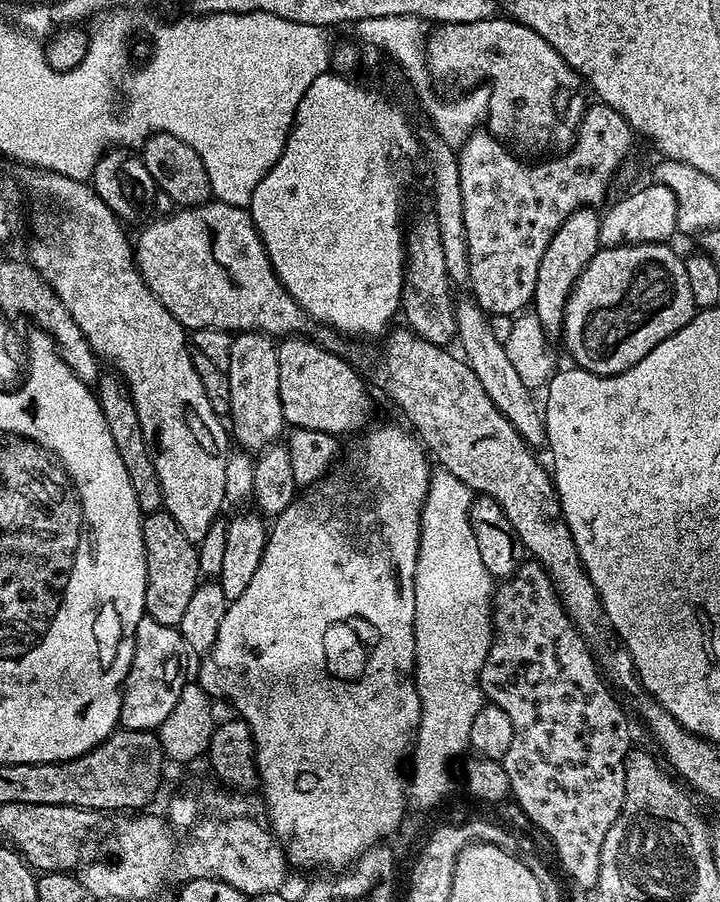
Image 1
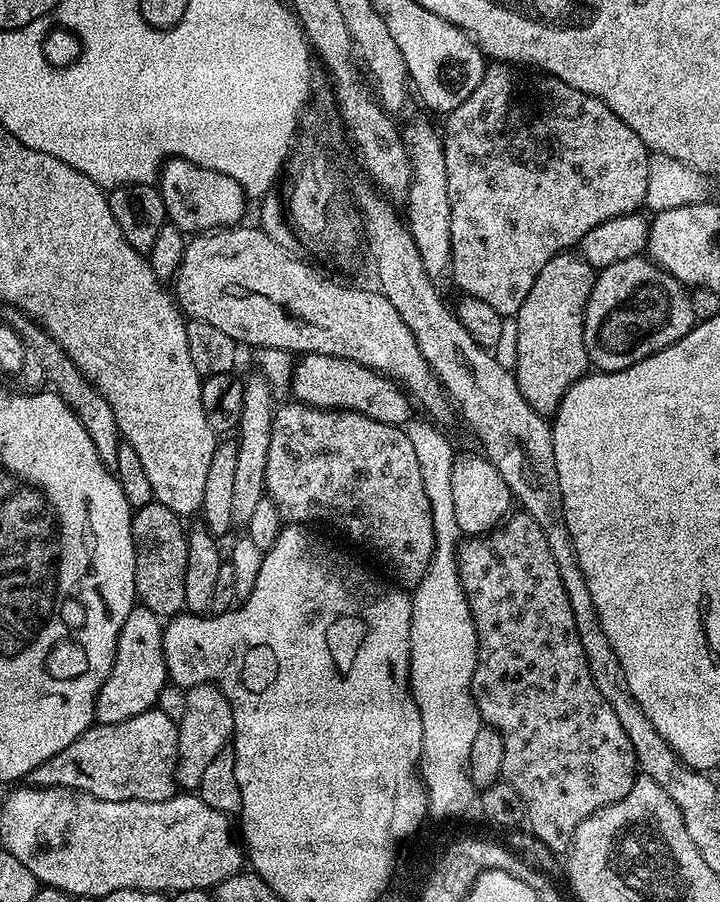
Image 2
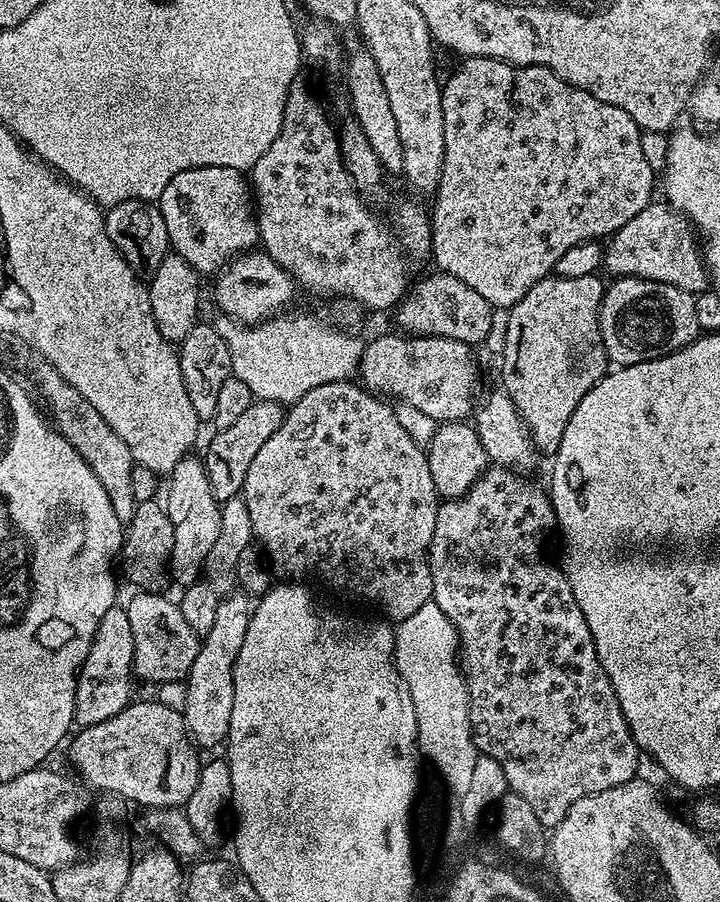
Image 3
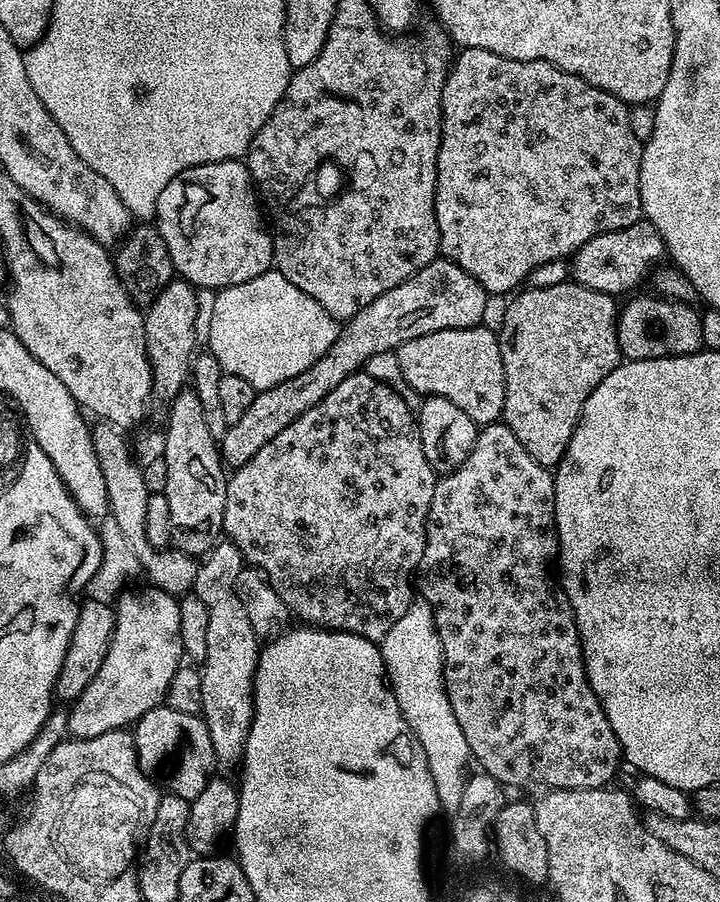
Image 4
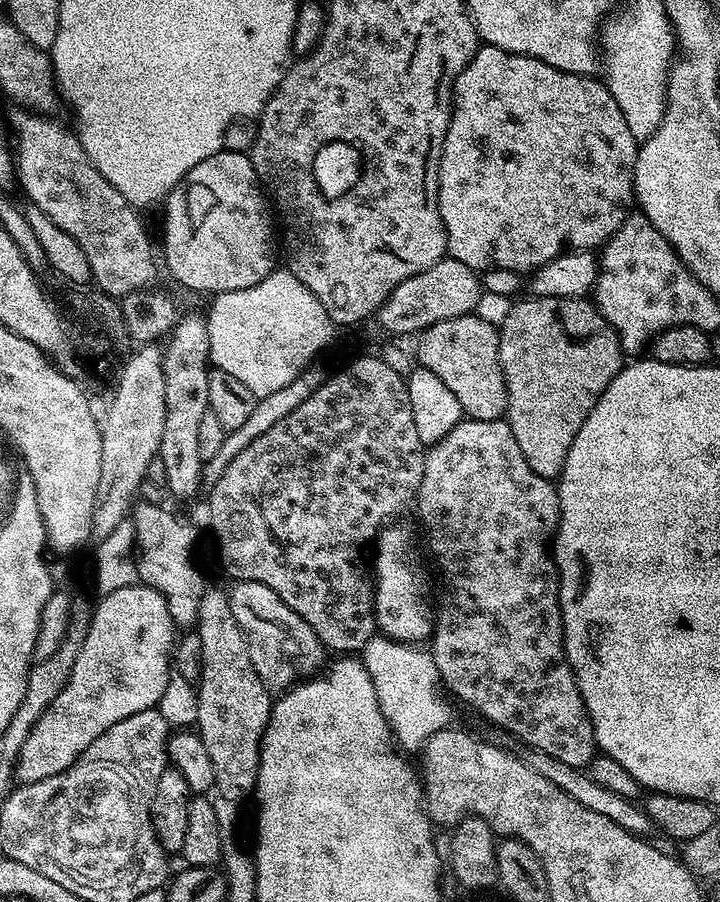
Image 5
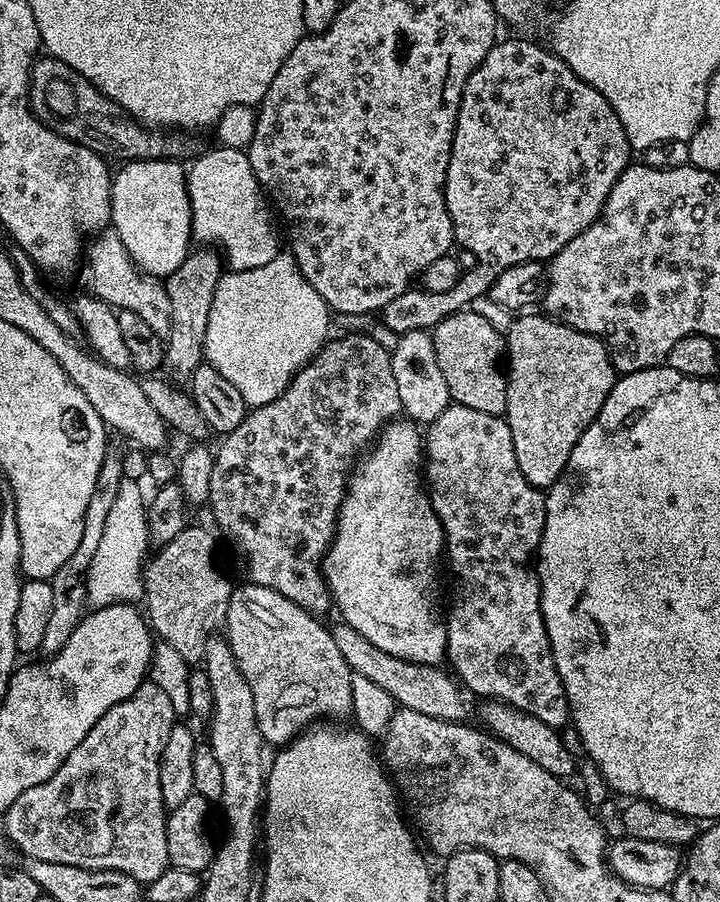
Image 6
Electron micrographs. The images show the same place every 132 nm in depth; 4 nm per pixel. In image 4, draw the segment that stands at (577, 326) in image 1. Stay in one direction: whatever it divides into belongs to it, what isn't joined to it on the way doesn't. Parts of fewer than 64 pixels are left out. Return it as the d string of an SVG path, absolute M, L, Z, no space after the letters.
M633 295L628 305L619 309L616 317L618 346L621 357L629 360L653 360L694 354L704 348L700 312L683 300L665 300L659 295Z

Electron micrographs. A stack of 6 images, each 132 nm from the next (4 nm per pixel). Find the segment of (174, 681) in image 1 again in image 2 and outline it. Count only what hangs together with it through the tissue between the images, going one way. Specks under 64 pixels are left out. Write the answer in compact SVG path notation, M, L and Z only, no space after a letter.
M133 606L130 614L126 614L126 622L122 622L122 630L118 634L110 674L102 682L96 699L95 723L126 722L126 718L134 718L134 714L142 714L159 705L162 690L169 683L162 654L163 637L164 624L161 617L156 616L150 609Z

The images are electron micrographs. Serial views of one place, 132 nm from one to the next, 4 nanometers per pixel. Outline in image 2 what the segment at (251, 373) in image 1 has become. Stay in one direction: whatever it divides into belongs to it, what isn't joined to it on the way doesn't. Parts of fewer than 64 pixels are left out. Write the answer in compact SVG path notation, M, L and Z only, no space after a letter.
M254 374L244 380L244 394L242 405L242 416L238 427L240 437L234 440L236 453L238 454L238 463L236 465L234 477L234 495L232 512L233 525L247 526L250 518L254 515L254 506L258 502L266 499L266 462L270 449L271 428L274 413L274 403L272 396L274 389L268 384L267 379L261 374Z

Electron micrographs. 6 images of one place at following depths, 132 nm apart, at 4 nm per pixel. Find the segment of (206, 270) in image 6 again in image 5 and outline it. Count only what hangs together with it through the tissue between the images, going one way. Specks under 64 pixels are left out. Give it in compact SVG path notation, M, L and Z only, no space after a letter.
M181 315L163 347L166 374L166 430L162 430L158 459L166 466L167 491L172 491L180 500L194 495L202 488L200 472L204 469L205 461L198 450L198 430L202 418L209 411L210 338L207 336L207 324L208 321L203 315Z

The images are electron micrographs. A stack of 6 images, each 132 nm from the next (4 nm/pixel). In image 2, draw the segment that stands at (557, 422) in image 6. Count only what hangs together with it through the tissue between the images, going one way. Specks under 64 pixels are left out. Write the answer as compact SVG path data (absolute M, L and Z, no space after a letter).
M569 250L560 252L534 278L534 286L530 286L530 294L526 294L526 302L516 311L518 326L517 360L514 375L518 382L518 390L522 390L522 398L530 402L535 412L545 418L551 417L562 402L566 390L574 386L582 377L589 375L590 361L584 345L584 311L588 305L590 294L594 290L597 269L590 266L580 254Z

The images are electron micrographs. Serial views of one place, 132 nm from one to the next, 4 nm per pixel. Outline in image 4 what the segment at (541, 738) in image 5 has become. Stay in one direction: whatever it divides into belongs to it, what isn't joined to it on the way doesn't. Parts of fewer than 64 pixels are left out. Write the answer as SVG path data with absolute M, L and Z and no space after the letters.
M503 422L483 425L477 431L474 450L470 450L470 458L466 458L466 462L462 462L462 466L458 466L454 471L443 473L436 481L434 498L430 498L428 511L426 550L424 557L420 559L418 569L418 592L432 607L438 638L442 642L444 692L450 698L454 718L458 718L458 726L462 726L462 734L466 734L466 746L471 759L480 760L479 767L509 789L602 788L613 783L611 780L616 776L616 767L622 764L618 738L606 718L604 707L598 702L584 673L584 655L574 610L559 579L554 575L554 565L560 555L554 514L555 493L556 481L553 473L538 462L534 462L530 454L526 454L522 442L514 438L514 430L510 430Z

